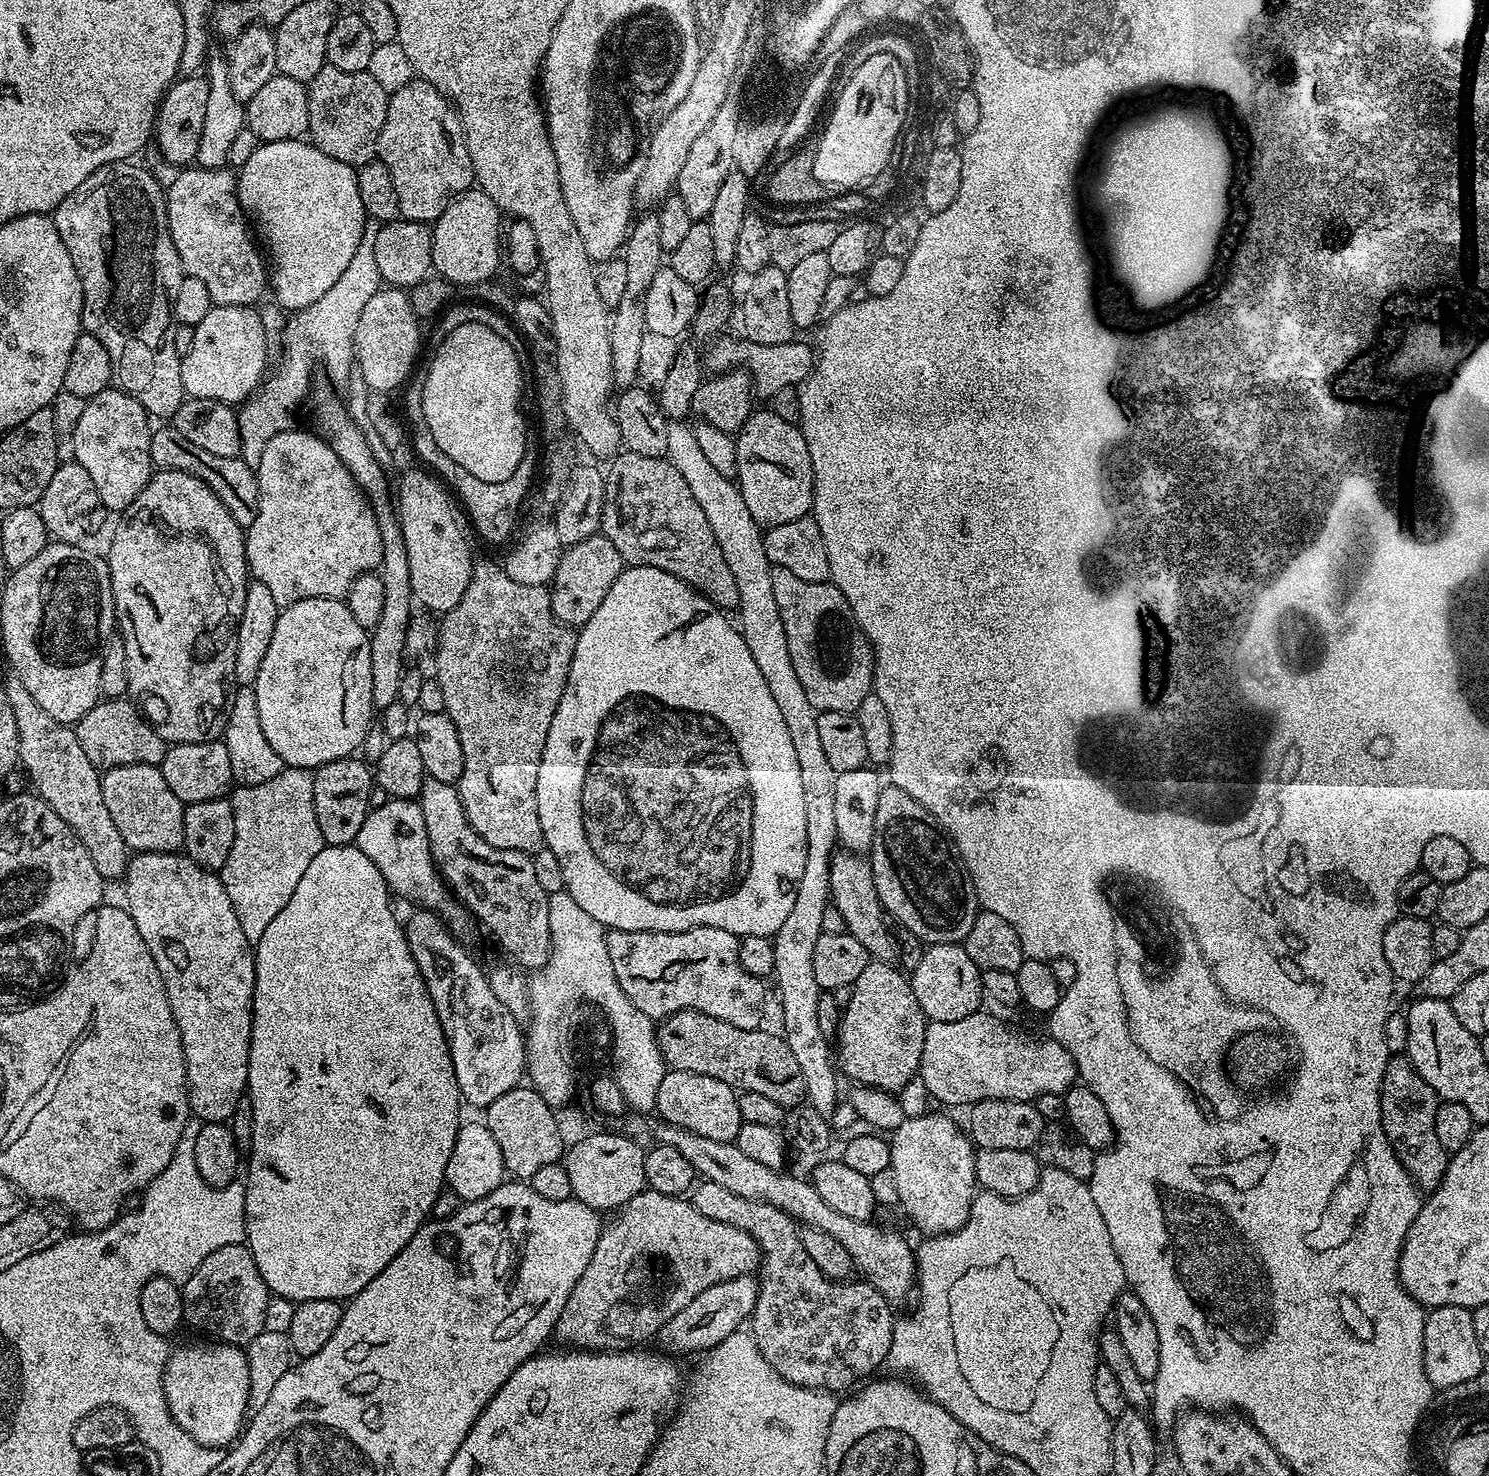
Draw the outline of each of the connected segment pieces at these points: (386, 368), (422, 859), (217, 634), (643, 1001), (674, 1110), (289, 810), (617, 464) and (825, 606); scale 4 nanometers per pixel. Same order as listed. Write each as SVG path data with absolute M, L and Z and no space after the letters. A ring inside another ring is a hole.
M381 287L380 291L366 302L362 315L358 318L358 330L354 330L354 364L366 380L368 389L374 392L392 394L392 391L407 378L416 364L416 355L420 352L421 321L412 309L409 293L403 288Z
M395 798L383 802L385 804L377 808L375 805L369 811L366 822L362 822L362 830L358 830L354 841L356 847L366 854L366 858L370 858L370 862L374 862L374 866L378 866L378 870L382 870L382 878L388 884L389 893L397 897L400 895L404 900L413 900L421 909L437 913L453 933L460 934L470 921L470 916L465 905L454 899L436 866L436 859L430 850L430 838L426 838L426 822L422 818L419 803L415 799Z
M165 468L157 471L150 482L134 498L127 512L123 513L120 525L108 544L106 559L110 570L110 586L114 598L114 610L116 611L116 627L119 631L124 649L126 650L126 678L128 679L127 695L133 704L140 709L142 715L148 719L150 726L168 745L182 743L210 743L219 741L224 735L224 726L228 722L228 710L230 707L230 688L228 692L228 680L234 677L234 658L236 657L236 627L240 625L242 610L246 606L246 590L250 583L248 571L248 559L246 558L245 529L241 528L234 518L230 518L230 510L222 506L222 498L206 486L194 474L186 474L182 470L170 470Z
M691 928L685 932L639 932L638 930L611 929L606 935L606 950L610 950L610 966L614 966L614 978L618 978L618 986L622 986L622 994L638 1006L642 1014L646 1014L653 1022L659 1022L666 1016L672 1016L681 1012L683 1008L693 1008L695 1012L710 1014L710 1018L722 1018L722 1022L730 1022L730 1026L738 1026L738 1030L750 1030L760 1028L760 1007L764 1004L765 981L750 974L743 968L739 960L739 948L741 937L730 934L730 930L718 930L717 928Z
M665 1071L658 1086L655 1111L660 1112L659 1119L665 1124L702 1134L702 1138L715 1138L718 1142L735 1141L742 1123L736 1089L726 1086L726 1082L718 1082L718 1078L706 1078L706 1074Z
M286 766L270 782L240 786L231 793L234 846L230 846L230 854L218 875L222 886L226 886L226 894L230 894L242 934L246 934L253 946L270 927L270 922L278 918L286 902L290 902L302 874L306 874L310 862L326 846L314 814L312 777L309 769Z
M624 450L611 464L612 469L607 469L604 477L604 509L600 526L602 535L614 542L614 550L618 550L625 565L666 570L666 574L674 574L674 578L686 582L717 608L739 609L738 585L734 582L734 573L730 571L730 566L726 566L726 558L722 558L722 550L714 539L714 530L710 530L710 522L706 522L702 506L698 506L690 486L686 486L686 478L682 478L682 474L678 474L678 470L674 470L674 466L664 456L646 458L646 454Z
M773 567L772 577L778 614L782 614L782 626L786 629L786 646L790 646L790 662L794 662L794 670L802 681L802 690L806 690L806 698L810 698L817 713L855 713L862 698L873 691L872 676L876 673L876 658L872 654L872 644L858 626L842 590L838 590L831 582L802 582L802 578L790 574L790 570L778 567Z

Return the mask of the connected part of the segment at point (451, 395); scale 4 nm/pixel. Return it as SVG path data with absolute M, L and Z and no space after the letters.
M488 323L459 326L450 330L443 339L445 340L437 346L436 353L426 368L428 392L424 392L424 412L428 412L428 424L432 424L432 432L436 436L434 442L438 442L438 446L447 456L456 456L456 460L460 460L460 464L464 464L468 472L476 472L476 476L484 476L484 480L504 480L504 476L508 476L508 472L516 468L516 460L520 460L520 448L524 448L524 432L520 432L522 404L520 404L520 360L516 357L517 349L512 348L501 335L494 334Z

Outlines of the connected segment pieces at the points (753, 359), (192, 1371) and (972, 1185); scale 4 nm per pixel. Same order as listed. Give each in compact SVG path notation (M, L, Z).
M716 338L708 345L708 353L703 353L702 364L709 373L719 374L733 370L743 370L754 381L754 392L757 397L770 398L778 394L778 390L795 388L807 380L814 367L814 348L803 344L800 338L793 338L790 342L782 342L778 346L755 344L743 338L737 340L720 340Z
M223 1342L173 1347L164 1371L170 1414L190 1438L207 1448L227 1449L241 1435L249 1415L250 1366L243 1347Z
M928 1112L925 1116L912 1116L901 1119L897 1128L891 1133L892 1167L890 1177L896 1187L896 1196L904 1207L904 1212L928 1236L944 1236L948 1232L956 1232L966 1223L970 1214L972 1200L976 1197L976 1154L967 1131L960 1128L948 1116L939 1116L936 1112Z

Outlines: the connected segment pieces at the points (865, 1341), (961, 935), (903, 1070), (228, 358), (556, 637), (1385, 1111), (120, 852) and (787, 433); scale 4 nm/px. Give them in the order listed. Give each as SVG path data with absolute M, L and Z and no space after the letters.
M705 1179L693 1187L690 1203L696 1207L698 1214L706 1214L706 1218L714 1218L714 1222L738 1226L738 1230L746 1230L746 1234L758 1242L761 1254L758 1269L760 1289L750 1317L750 1335L756 1341L762 1358L766 1358L766 1362L770 1362L770 1366L774 1366L774 1370L778 1370L786 1382L803 1388L819 1388L822 1392L844 1394L867 1381L873 1375L871 1372L887 1361L897 1321L897 1317L892 1316L893 1305L873 1284L863 1279L845 1282L831 1280L822 1274L822 1270L814 1266L810 1254L806 1254L806 1249L802 1247L800 1228L792 1217L774 1206L766 1206L766 1202L742 1198L726 1190L726 1186L718 1186L718 1182Z
M881 789L870 863L881 906L899 927L910 930L928 946L960 944L970 934L978 911L972 879L936 819L906 790Z
M872 960L858 974L852 988L850 1004L840 1013L840 1028L834 1037L839 1071L856 1080L852 1082L857 1085L881 1088L884 1094L900 1094L896 1092L917 1079L926 1027L925 1014L918 1006L918 998L914 998L912 981L895 963Z
M215 305L194 326L194 343L190 345L190 354L180 361L182 370L182 386L185 393L194 400L213 400L233 406L245 403L261 387L265 379L264 367L268 364L268 332L264 329L264 320L252 306L222 306Z
M484 560L473 563L470 586L466 586L466 594L462 594L462 602L454 606L454 610L443 613L438 624L439 636L436 640L434 659L436 658L436 672L434 678L438 686L442 686L444 711L458 726L458 738L462 738L462 778L458 785L460 801L464 807L466 818L473 830L490 846L498 846L502 850L518 850L535 854L545 847L542 826L538 822L538 766L542 762L542 754L546 750L546 734L550 734L550 722L554 722L554 714L558 710L558 702L568 685L570 666L576 649L577 633L567 624L561 624L552 613L550 606L551 591L545 585L522 586L522 582L514 582L505 574L499 563L491 564Z
M1393 1055L1382 1074L1380 1087L1382 1126L1398 1162L1402 1162L1406 1174L1424 1194L1430 1194L1442 1182L1450 1159L1450 1154L1442 1146L1442 1142L1438 1142L1438 1134L1434 1131L1437 1103L1436 1092L1428 1085L1426 1078L1418 1074L1418 1070L1407 1055Z
M14 674L9 675L9 680L3 681L2 687L6 690L6 698L10 701L10 710L14 713L14 726L18 726L19 763L28 771L33 784L31 787L50 805L54 814L58 814L58 818L62 818L62 822L66 822L66 826L74 830L82 846L86 846L86 854L90 854L90 859L93 860L94 867L98 869L98 874L106 878L123 877L128 868L130 850L126 842L122 842L122 834L118 834L118 826L114 826L114 821L110 819L110 810L106 810L106 802L102 798L101 773L90 762L90 758L86 758L82 746L78 746L75 727L50 718L50 714L46 714L46 710L42 710L42 706L34 702L30 690L22 686L22 678Z
M771 410L753 411L747 422L734 436L736 442L736 475L734 480L740 486L742 499L750 509L754 522L758 522L761 529L767 530L774 526L782 526L782 522L794 522L798 518L809 515L812 510L812 463L810 450L806 446L806 438L800 433L799 424L786 422L786 418L778 418L778 414Z

